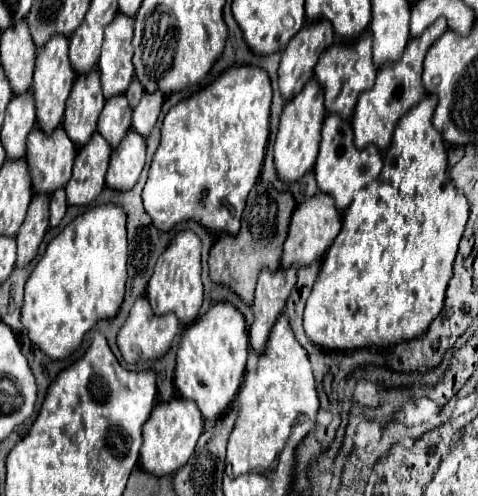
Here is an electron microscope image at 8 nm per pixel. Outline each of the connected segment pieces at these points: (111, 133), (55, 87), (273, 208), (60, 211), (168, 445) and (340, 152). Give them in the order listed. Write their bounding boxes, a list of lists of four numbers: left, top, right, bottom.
[[99,96,131,148],[33,36,75,136],[209,182,295,302],[49,188,67,228],[141,398,203,476],[315,114,383,212]]

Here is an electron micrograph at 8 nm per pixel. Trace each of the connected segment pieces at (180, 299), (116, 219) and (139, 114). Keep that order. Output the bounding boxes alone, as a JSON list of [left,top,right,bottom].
[[147,230,203,326],[21,204,127,358],[133,92,163,138]]

